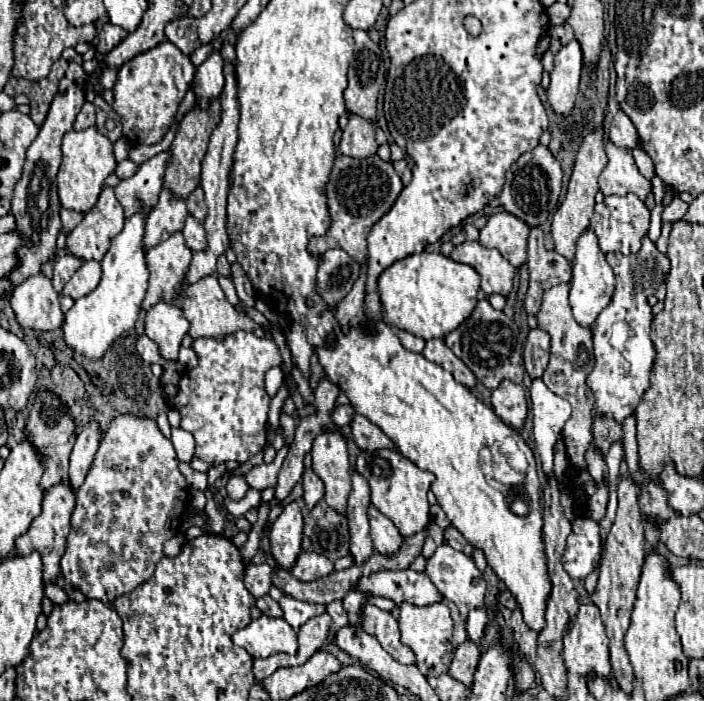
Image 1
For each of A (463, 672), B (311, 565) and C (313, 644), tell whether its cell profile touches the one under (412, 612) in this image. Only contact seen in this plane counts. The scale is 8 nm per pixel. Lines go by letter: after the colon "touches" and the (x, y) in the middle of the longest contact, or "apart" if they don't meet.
A: touches (450, 661)
B: apart
C: apart

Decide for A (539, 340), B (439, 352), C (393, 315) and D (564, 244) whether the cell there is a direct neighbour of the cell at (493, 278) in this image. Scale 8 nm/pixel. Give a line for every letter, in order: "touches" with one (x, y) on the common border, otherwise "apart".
A: apart
B: apart
C: touches (472, 268)
D: apart

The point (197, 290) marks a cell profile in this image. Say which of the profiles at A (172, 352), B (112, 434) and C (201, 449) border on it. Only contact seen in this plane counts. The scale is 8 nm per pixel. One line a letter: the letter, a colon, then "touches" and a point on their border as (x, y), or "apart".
A: touches (185, 317)
B: apart
C: touches (225, 334)

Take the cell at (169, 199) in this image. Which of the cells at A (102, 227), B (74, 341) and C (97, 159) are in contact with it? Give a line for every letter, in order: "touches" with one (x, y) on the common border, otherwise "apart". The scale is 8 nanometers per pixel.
A: apart
B: touches (143, 234)
C: apart

